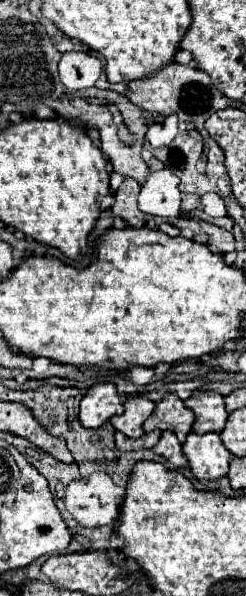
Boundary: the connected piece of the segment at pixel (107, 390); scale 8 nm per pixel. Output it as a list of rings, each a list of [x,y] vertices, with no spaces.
[[[99,382],[99,384],[93,384],[83,396],[79,420],[85,428],[99,428],[111,416],[121,414],[121,412],[123,412],[123,402],[117,394],[115,384]]]

